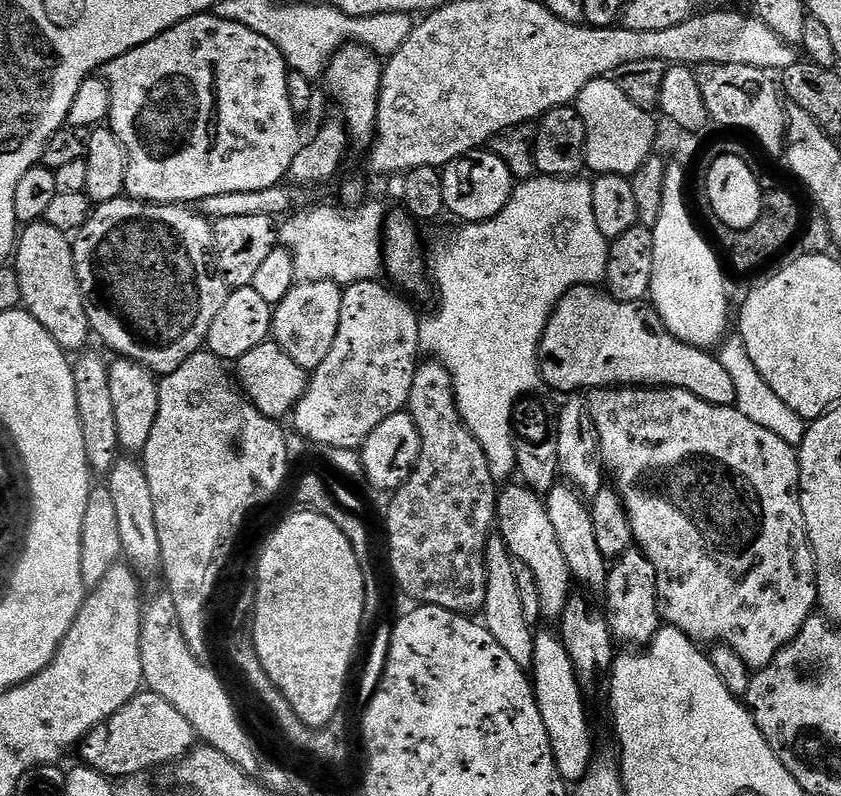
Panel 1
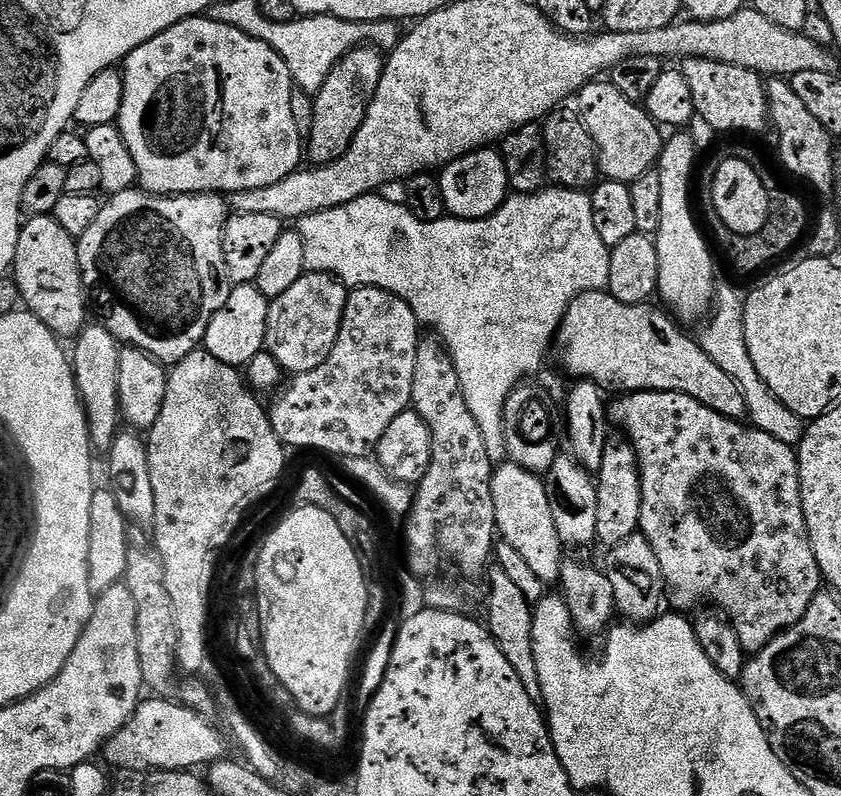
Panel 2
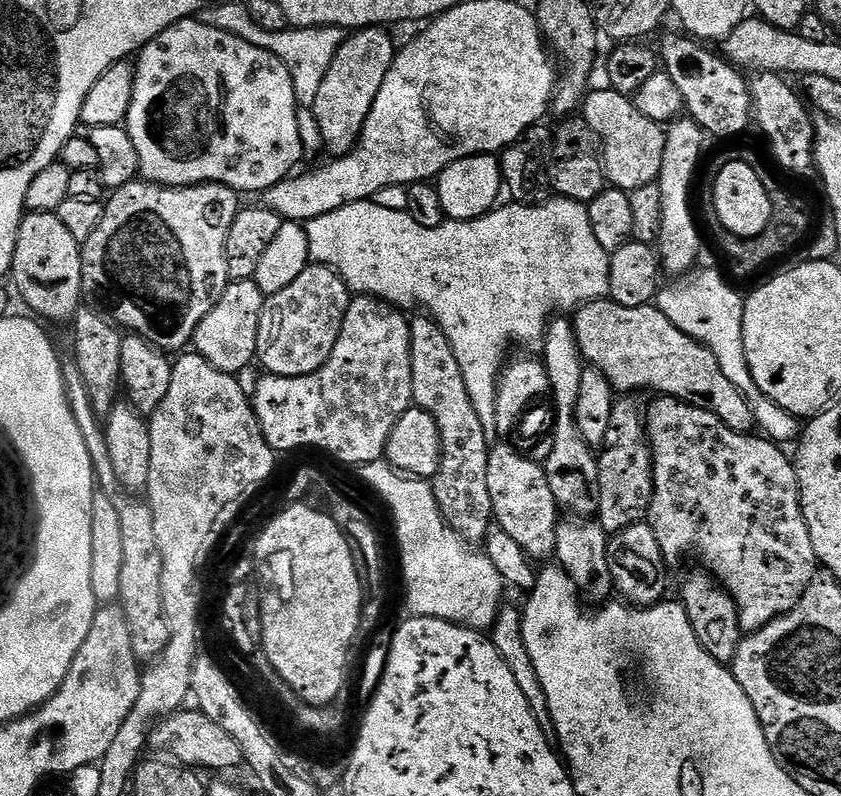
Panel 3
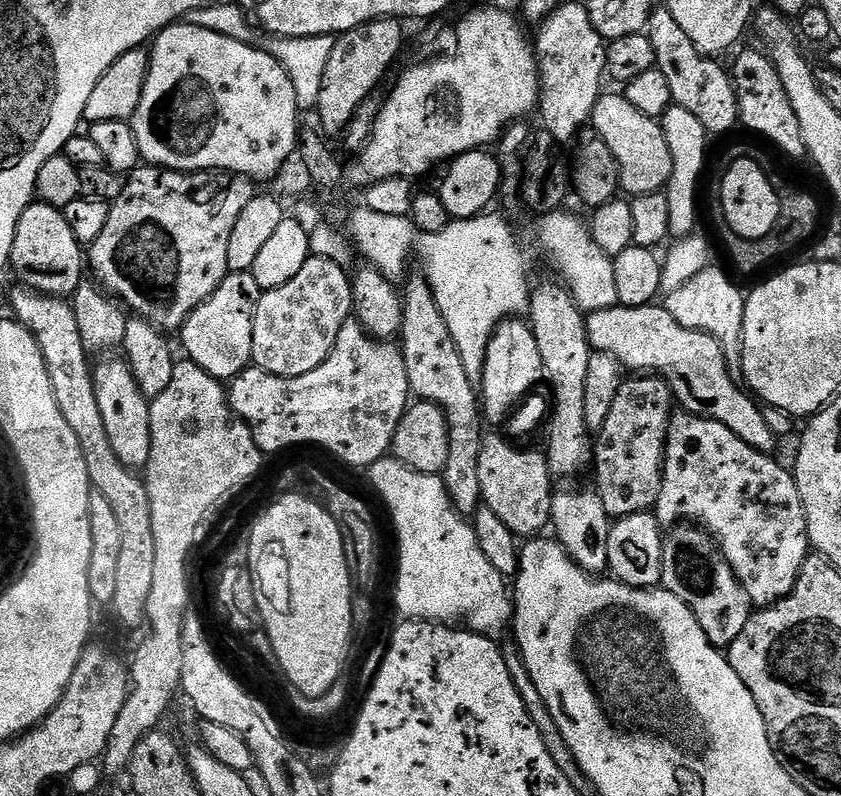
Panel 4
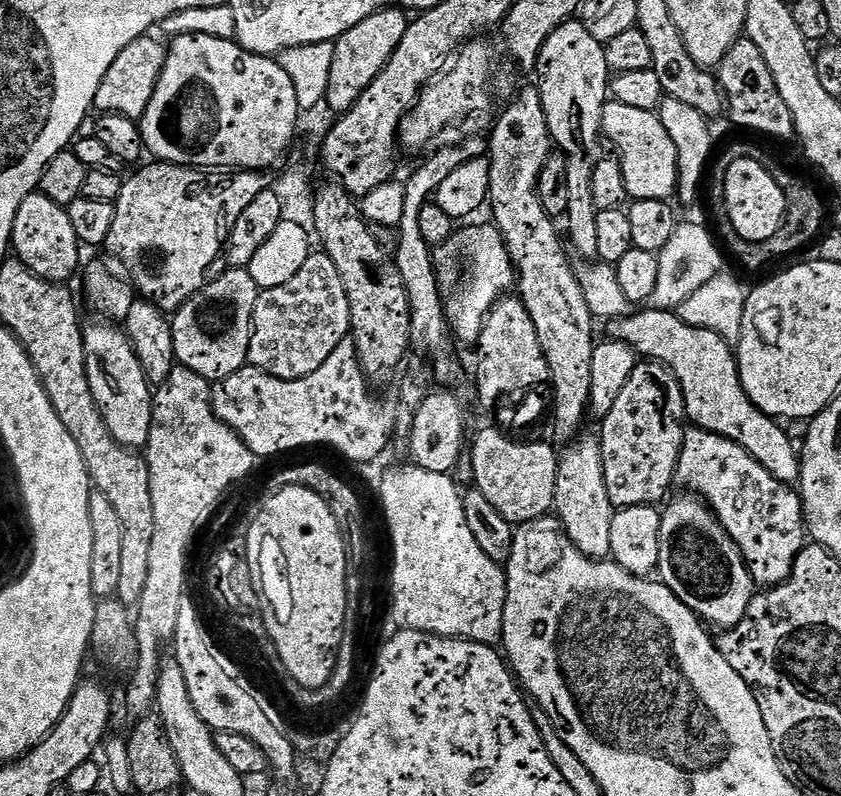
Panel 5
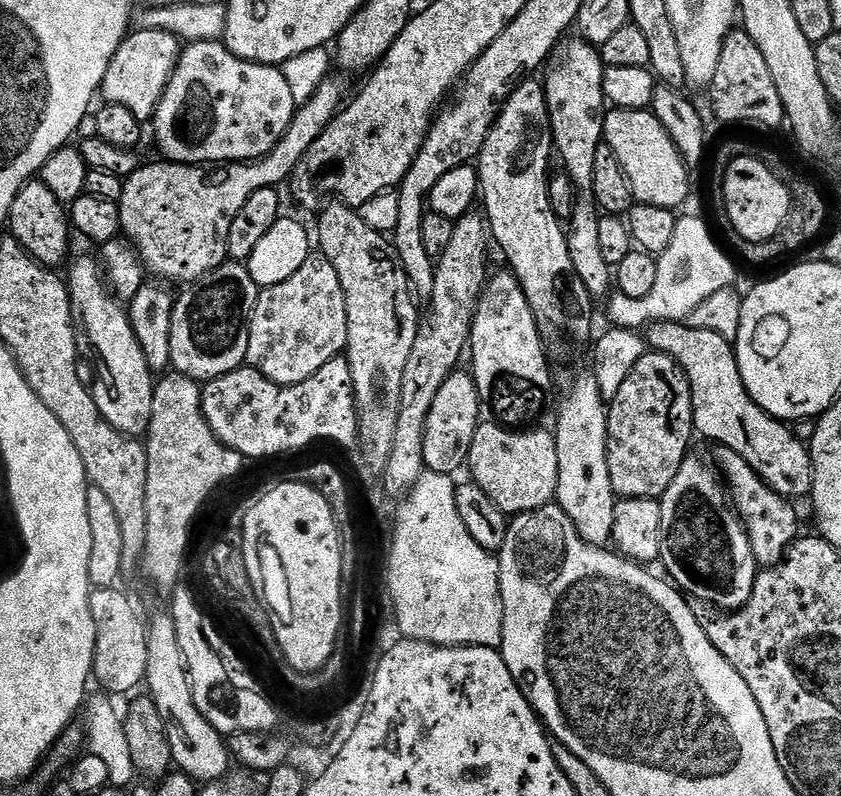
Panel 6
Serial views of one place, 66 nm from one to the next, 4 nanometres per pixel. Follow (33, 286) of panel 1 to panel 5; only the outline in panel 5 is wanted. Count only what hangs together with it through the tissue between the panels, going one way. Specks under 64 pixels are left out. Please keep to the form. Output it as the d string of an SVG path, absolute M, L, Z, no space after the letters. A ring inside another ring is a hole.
M39 190L31 192L26 202L18 206L18 214L14 214L10 248L15 259L22 261L31 272L38 274L38 278L43 280L68 282L75 272L77 275L82 264L82 245L78 234L74 234L67 207L46 198Z

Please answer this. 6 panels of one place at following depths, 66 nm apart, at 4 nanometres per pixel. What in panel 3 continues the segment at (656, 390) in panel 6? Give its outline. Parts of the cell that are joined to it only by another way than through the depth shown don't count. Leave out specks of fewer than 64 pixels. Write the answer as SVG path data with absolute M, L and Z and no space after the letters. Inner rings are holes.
M624 394L613 403L610 426L604 445L598 449L598 490L595 519L604 531L615 534L626 526L641 523L652 501L652 448L648 445L646 412L632 394Z

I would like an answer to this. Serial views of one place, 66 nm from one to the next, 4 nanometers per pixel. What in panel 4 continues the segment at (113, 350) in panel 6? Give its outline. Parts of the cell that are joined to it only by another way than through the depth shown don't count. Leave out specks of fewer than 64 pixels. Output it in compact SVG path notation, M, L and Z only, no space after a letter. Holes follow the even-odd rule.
M104 358L99 365L95 365L92 373L92 381L96 387L96 397L98 398L98 410L102 410L102 423L106 426L106 434L110 438L111 444L114 446L114 454L118 454L127 468L133 470L147 469L148 459L150 458L150 400L149 397L142 394L142 390L138 386L138 382L134 378L134 374L130 370L128 361L123 358L117 360L108 360L112 358Z

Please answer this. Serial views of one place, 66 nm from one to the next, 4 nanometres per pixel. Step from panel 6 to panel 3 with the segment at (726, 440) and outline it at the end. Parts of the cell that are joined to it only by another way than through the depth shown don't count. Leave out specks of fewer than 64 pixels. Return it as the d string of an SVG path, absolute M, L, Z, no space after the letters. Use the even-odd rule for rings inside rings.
M605 298L591 300L588 304L577 307L575 312L574 327L581 357L591 367L600 368L617 393L636 394L639 393L639 388L653 388L653 393L672 396L690 406L710 410L710 414L726 422L730 430L747 433L753 431L750 406L746 398L742 398L738 386L733 386L726 379L726 374L722 374L718 358L714 358L714 354L710 354L710 350L706 350L706 346L702 346L694 338L682 334L682 330L678 330L678 326L674 326L674 322L670 322L670 318L666 318L666 314L662 314L659 307L627 308L616 304L611 298Z

